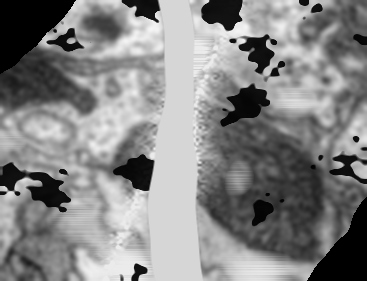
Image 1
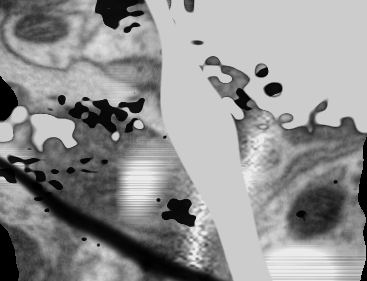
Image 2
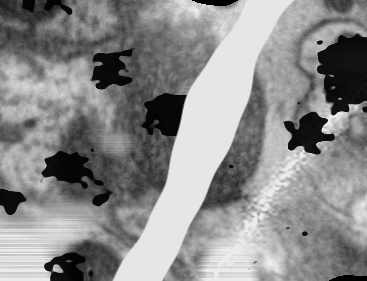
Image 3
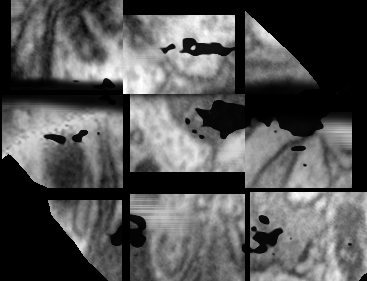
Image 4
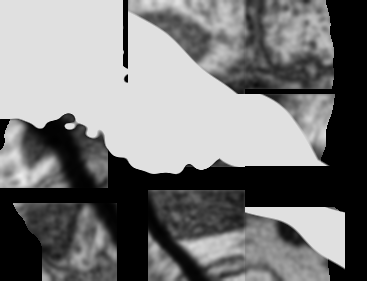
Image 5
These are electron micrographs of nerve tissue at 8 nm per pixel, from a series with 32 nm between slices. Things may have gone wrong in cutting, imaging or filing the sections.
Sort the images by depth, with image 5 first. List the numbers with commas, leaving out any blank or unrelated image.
5, 3, 2, 4, 1

